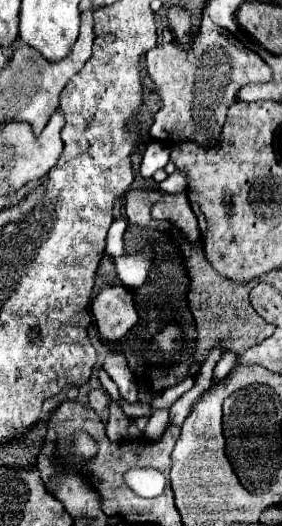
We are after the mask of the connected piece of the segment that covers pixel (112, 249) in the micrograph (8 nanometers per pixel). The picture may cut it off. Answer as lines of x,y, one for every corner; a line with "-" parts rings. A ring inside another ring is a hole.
115,217
115,221
109,227
109,233
107,233
107,253
109,255
115,255
123,249
125,227
127,227
127,221
123,217

